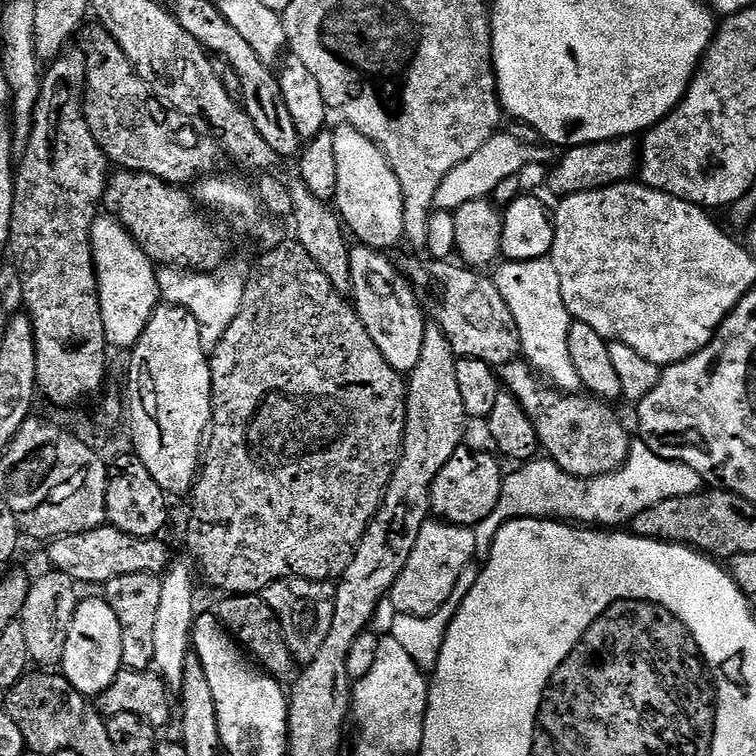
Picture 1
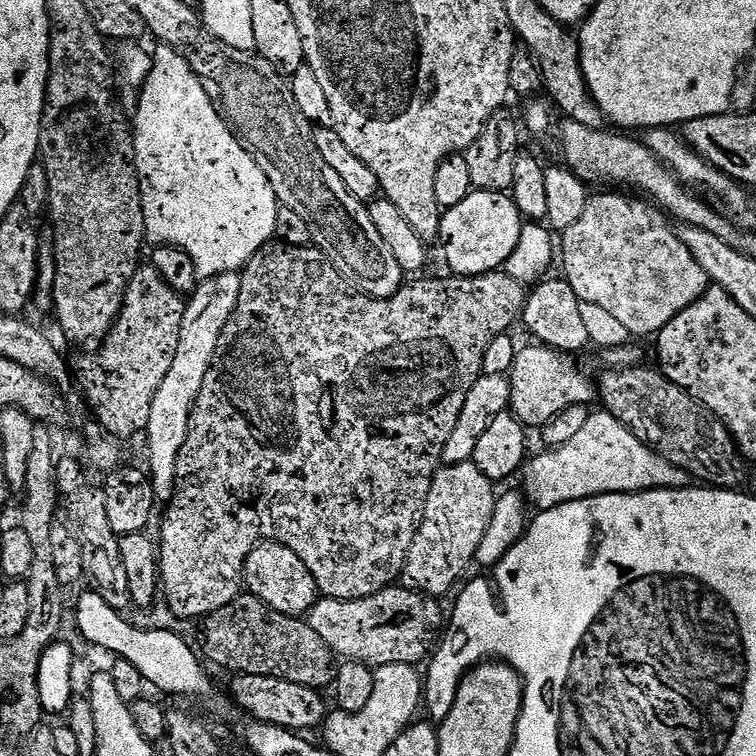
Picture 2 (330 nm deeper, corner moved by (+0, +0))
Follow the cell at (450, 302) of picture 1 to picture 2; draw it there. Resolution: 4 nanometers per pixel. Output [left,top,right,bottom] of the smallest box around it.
[598,366,746,490]

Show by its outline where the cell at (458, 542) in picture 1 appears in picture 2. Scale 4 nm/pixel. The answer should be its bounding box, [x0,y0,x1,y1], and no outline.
[403,463,498,598]

